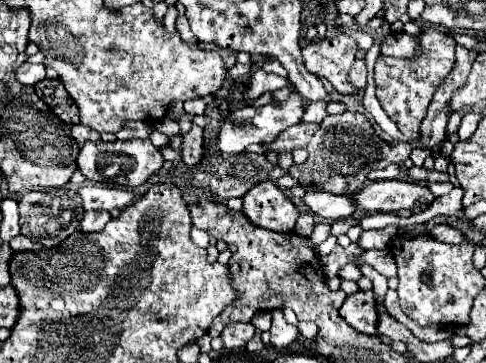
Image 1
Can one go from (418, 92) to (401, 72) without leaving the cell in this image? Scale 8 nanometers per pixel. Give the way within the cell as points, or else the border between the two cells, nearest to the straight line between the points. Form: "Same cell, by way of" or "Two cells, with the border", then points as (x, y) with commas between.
Same cell, by way of (412, 83)

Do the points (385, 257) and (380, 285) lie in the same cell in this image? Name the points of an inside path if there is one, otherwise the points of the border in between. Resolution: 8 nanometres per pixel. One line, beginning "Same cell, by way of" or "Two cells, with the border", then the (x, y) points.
Two cells, with the border (359, 266), (360, 263), (371, 265), (377, 272), (379, 272), (379, 274), (388, 277)

